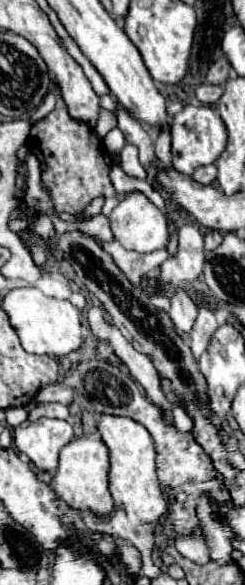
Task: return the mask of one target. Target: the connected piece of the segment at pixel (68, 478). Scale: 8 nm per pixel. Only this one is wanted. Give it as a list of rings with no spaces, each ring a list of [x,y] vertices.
[[[80,436],[70,440],[60,452],[60,466],[56,470],[56,476],[52,478],[54,492],[72,508],[76,510],[92,510],[98,516],[110,514],[114,504],[108,490],[108,448],[98,436]]]

